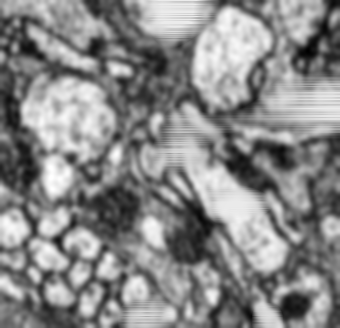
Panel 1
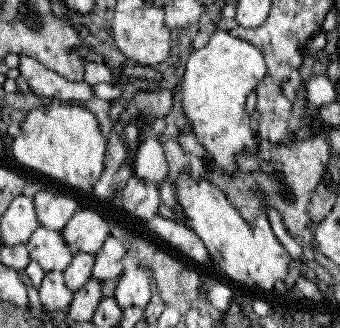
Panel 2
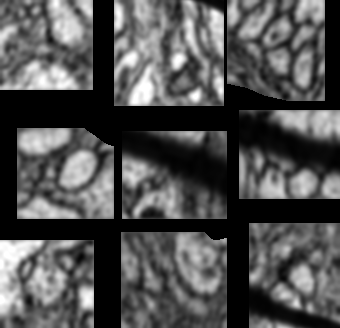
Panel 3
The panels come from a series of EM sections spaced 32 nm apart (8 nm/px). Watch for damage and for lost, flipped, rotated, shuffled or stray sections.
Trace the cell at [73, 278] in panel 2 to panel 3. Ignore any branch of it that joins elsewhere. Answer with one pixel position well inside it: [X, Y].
[306, 182]

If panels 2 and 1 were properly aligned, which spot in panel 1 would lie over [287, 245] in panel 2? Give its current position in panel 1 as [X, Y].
[291, 237]

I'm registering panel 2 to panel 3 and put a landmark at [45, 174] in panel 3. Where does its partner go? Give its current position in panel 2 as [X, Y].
[224, 13]

